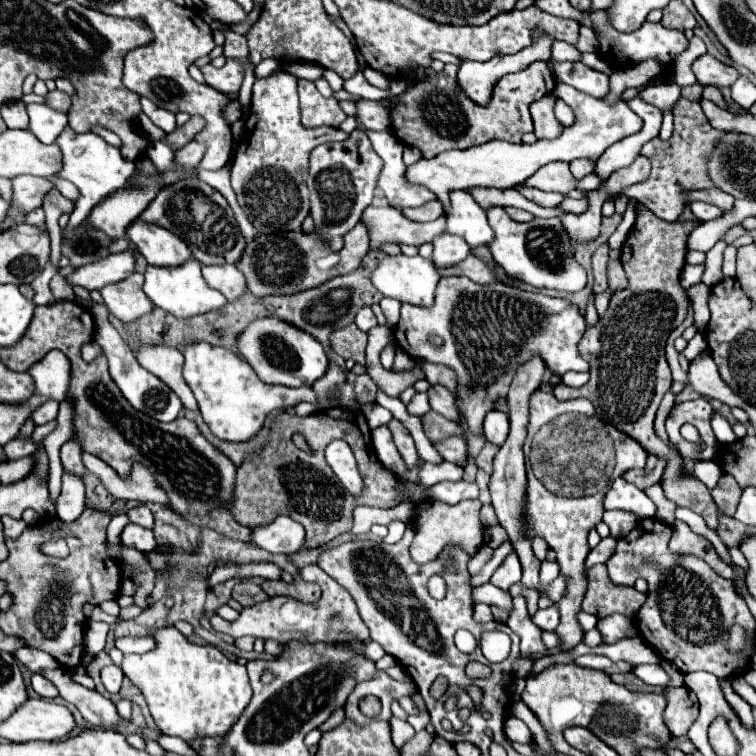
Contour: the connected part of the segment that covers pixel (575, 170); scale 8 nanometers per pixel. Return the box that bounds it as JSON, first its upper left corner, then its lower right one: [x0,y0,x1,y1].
[570,159,596,179]

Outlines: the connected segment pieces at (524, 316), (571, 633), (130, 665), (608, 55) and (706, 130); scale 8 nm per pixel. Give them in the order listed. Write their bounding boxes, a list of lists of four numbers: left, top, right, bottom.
[[396,277,588,435],[528,465,604,651],[122,627,252,741],[590,11,688,69],[622,99,726,221]]

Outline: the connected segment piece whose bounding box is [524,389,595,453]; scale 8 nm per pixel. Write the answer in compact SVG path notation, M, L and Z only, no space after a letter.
M536 391L530 397L530 425L528 425L528 437L526 437L526 445L524 451L528 453L528 447L532 443L534 433L546 425L548 421L552 421L554 417L562 415L562 413L582 413L582 415L593 416L595 409L588 399L578 399L578 401L558 401L552 393L544 393L544 391Z

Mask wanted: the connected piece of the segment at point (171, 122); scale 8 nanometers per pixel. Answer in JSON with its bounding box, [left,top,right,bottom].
[142,97,176,133]

